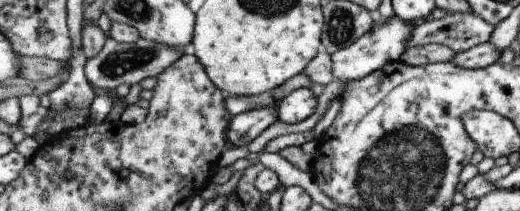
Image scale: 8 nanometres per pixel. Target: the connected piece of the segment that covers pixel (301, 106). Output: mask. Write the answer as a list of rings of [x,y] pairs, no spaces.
[[[309,87],[291,91],[277,103],[277,119],[284,123],[298,123],[310,117],[316,109],[316,98]]]

